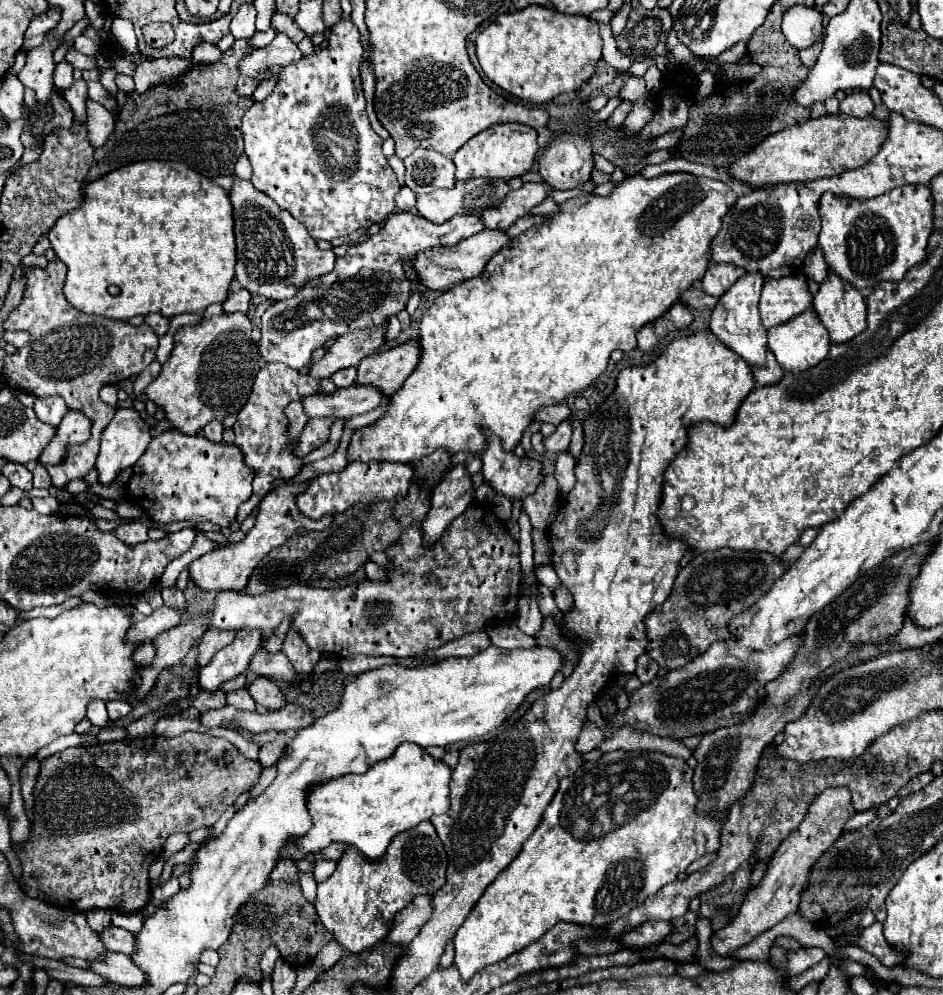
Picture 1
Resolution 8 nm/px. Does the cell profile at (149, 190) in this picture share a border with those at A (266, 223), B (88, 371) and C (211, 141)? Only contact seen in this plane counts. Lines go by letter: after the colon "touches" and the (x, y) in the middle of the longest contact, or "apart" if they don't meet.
A: touches (234, 233)
B: touches (78, 308)
C: touches (152, 159)

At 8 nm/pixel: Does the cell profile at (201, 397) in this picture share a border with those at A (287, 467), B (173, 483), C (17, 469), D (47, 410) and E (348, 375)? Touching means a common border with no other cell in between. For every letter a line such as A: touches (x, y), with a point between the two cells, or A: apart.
A: touches (250, 391)
B: touches (184, 434)
C: apart
D: apart
E: apart

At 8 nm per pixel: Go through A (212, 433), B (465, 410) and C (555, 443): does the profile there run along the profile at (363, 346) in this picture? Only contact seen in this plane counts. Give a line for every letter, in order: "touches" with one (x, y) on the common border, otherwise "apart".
A: apart
B: apart
C: apart

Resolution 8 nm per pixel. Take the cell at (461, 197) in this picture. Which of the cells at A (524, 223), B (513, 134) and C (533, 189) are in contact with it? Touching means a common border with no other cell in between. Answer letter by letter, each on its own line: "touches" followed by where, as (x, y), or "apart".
A: apart
B: touches (484, 178)
C: touches (495, 204)

